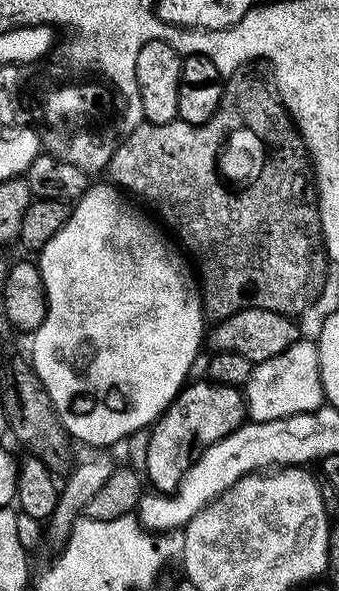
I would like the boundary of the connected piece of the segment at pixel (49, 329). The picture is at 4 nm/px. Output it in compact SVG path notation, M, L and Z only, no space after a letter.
M92 185L88 188L83 197L74 203L65 228L61 228L61 232L57 232L57 236L53 236L53 240L49 240L49 244L45 244L45 248L38 251L37 265L47 293L47 319L43 321L41 328L35 330L30 339L32 342L29 361L36 376L41 380L41 384L49 392L49 400L53 404L61 424L76 443L84 442L87 446L111 446L114 442L119 442L122 438L137 433L138 430L146 431L151 423L156 422L163 415L164 410L183 389L189 378L187 373L190 372L191 365L194 364L195 357L199 354L199 345L202 342L204 345L205 342L203 295L188 259L180 253L176 243L158 225L155 227L141 211L134 210L129 203L119 199L120 191L114 185L106 185Z

